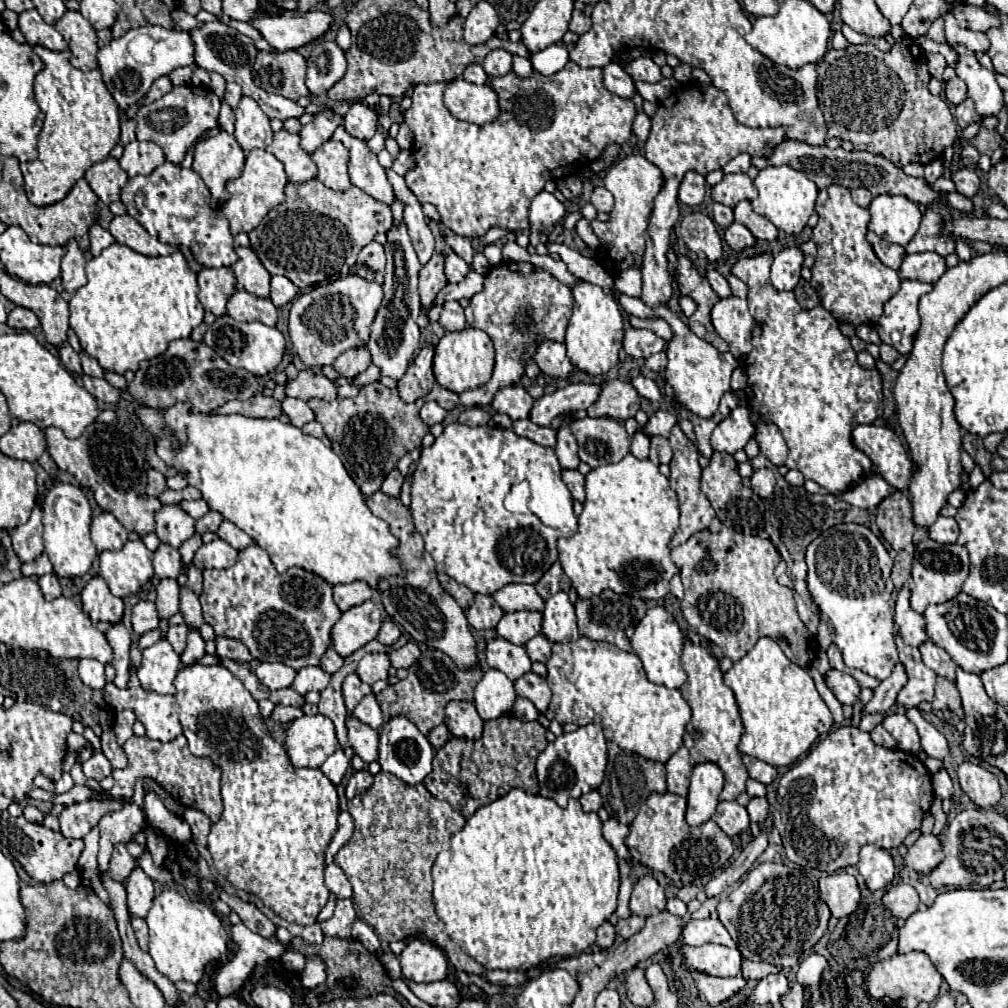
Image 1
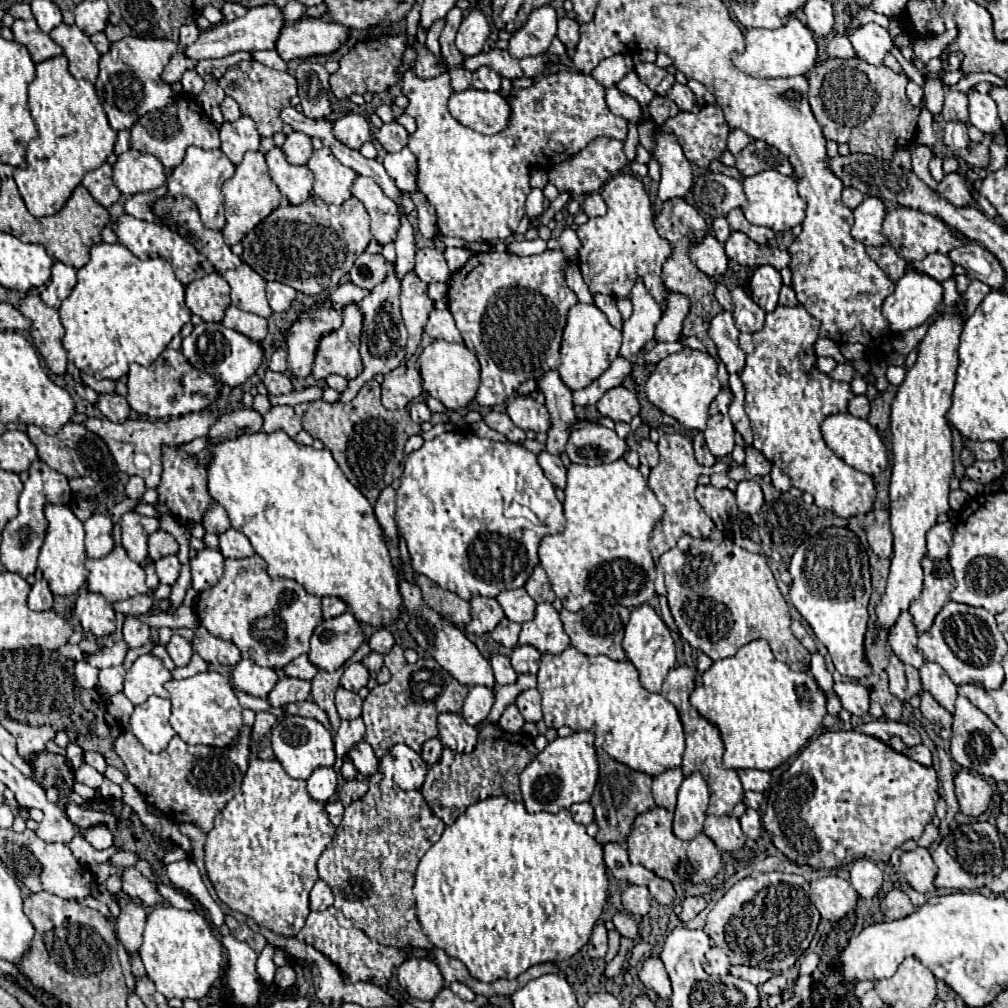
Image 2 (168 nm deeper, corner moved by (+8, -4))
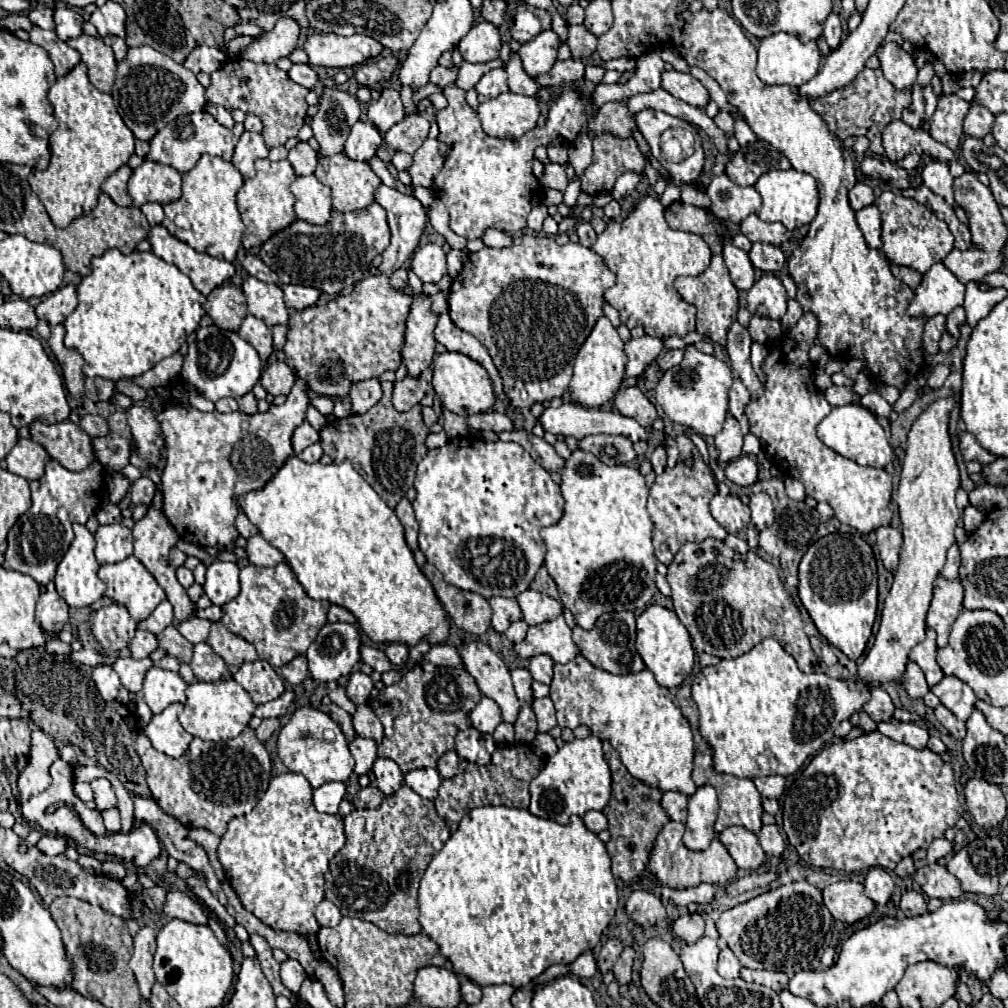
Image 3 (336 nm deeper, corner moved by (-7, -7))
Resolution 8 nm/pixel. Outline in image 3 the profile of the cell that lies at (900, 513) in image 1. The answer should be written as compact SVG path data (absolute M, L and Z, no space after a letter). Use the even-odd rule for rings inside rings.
M892 525L878 527L876 529L876 545L878 545L884 567L894 571L898 567L898 557L900 557L900 549L902 549L902 531Z

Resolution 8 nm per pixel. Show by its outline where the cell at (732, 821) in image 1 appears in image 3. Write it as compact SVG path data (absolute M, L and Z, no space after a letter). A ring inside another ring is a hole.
M732 825L732 827L726 827L722 833L718 833L716 837L728 849L736 865L742 869L756 869L766 859L764 849L758 843L758 837L746 827Z

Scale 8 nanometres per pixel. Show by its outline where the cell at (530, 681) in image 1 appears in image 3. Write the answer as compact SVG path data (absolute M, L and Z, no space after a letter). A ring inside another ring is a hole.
M550 697L534 699L532 709L534 709L534 713L536 713L538 731L540 731L540 733L548 733L552 727L556 727L556 709L554 709L554 703L552 703Z

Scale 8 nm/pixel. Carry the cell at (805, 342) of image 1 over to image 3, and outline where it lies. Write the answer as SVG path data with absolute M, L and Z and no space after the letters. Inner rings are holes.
M804 313L794 327L784 327L784 337L770 345L770 353L762 363L764 395L752 399L746 407L750 421L750 433L754 433L772 465L782 473L800 479L806 487L806 495L816 501L826 501L840 523L846 523L860 533L870 533L880 525L888 525L892 519L890 495L892 479L884 469L862 467L834 449L826 447L818 435L818 423L832 411L832 405L814 385L814 363L808 351L814 347L820 323L816 315Z

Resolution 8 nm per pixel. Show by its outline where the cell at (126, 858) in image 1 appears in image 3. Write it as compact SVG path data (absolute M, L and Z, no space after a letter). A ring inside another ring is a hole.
M166 891L166 901L164 901L162 911L168 917L178 917L178 919L184 919L190 923L206 923L208 921L202 907L196 901L192 901L188 895L184 895L182 891Z

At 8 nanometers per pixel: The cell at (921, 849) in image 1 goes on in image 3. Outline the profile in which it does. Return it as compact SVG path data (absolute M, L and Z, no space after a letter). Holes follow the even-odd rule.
M930 863L914 873L916 883L922 887L922 891L928 897L938 897L938 899L958 899L962 895L960 881L948 873L948 869L940 863Z

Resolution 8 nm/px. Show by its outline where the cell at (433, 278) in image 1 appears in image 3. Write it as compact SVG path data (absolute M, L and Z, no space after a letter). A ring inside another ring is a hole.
M426 293L414 295L410 315L406 321L406 341L402 349L408 375L420 375L430 367L434 357L434 329L438 315L432 311L432 299Z

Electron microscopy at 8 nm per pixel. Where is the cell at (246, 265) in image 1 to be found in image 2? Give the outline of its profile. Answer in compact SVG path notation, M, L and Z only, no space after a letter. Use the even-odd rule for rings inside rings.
M245 262L235 270L227 270L223 278L231 286L233 306L263 318L269 318L273 314L265 298L265 280L255 270L251 270Z

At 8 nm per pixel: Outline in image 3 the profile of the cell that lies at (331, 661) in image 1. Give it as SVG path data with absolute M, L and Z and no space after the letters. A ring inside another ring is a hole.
M304 655L292 659L292 663L286 663L286 665L280 667L278 671L282 673L282 677L284 677L286 681L290 681L290 683L294 683L294 685L300 685L300 683L304 683L304 681L310 677L308 661L306 661Z

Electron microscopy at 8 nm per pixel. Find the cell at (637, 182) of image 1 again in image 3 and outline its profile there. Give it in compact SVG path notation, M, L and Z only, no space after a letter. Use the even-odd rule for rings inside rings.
M646 195L632 205L630 213L622 221L608 221L606 229L598 235L596 243L592 245L592 251L598 253L604 259L604 265L616 275L616 285L604 291L604 299L606 303L618 309L624 325L628 325L630 329L642 325L646 333L656 335L660 339L668 339L672 335L684 337L686 333L694 331L696 309L688 305L674 289L674 279L678 275L698 275L700 271L704 271L704 267L708 267L710 263L710 247L698 235L686 231L672 231L664 219L664 207L658 199Z

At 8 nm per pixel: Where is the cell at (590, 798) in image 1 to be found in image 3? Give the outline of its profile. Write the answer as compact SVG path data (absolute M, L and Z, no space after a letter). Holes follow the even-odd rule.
M588 811L582 819L584 819L586 827L590 831L594 831L594 833L600 833L600 831L604 831L608 827L608 821L606 821L606 817L604 817L602 811Z

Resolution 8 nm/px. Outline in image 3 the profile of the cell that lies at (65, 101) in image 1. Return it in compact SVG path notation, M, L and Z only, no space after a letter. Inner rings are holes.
M84 63L56 79L48 91L48 101L58 121L58 129L50 135L50 165L44 173L30 173L28 183L46 207L52 223L66 227L72 219L94 209L100 185L118 167L128 163L136 139L118 115L114 99L88 81Z

